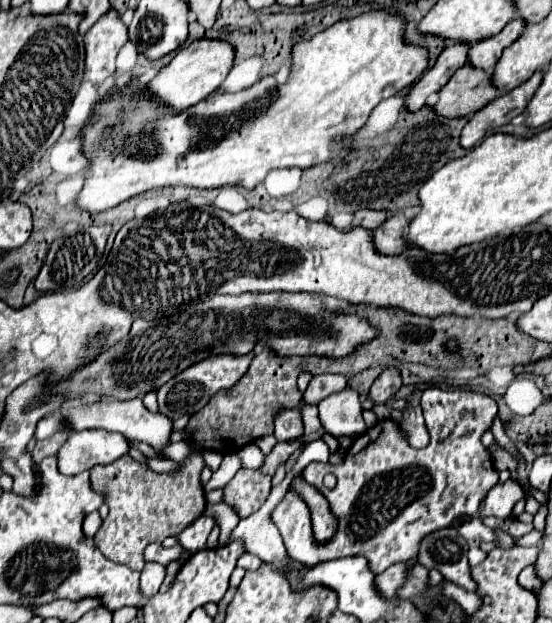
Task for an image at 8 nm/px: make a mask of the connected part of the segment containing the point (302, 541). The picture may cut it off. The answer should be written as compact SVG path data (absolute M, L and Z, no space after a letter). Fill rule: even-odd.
M430 386L423 391L420 405L430 434L430 442L426 448L412 448L408 444L408 434L400 428L400 424L388 418L380 420L376 426L360 434L352 442L348 454L340 464L308 464L308 468L304 470L304 480L316 486L326 496L326 500L330 502L330 510L338 520L338 528L334 536L326 540L326 544L316 544L312 536L312 518L306 502L302 502L294 492L286 492L284 500L272 512L272 520L284 538L284 546L290 558L294 558L296 562L310 562L314 566L318 562L342 556L366 556L370 560L370 568L374 568L374 572L382 572L396 562L414 558L414 554L418 554L420 540L426 538L430 532L440 530L446 524L454 524L458 518L474 516L478 512L480 500L488 494L488 488L498 482L498 472L492 466L492 456L480 442L482 432L490 428L498 412L496 402L486 394L472 390L440 390L436 386ZM328 472L336 474L338 478L338 484L332 490L322 484L322 478Z

